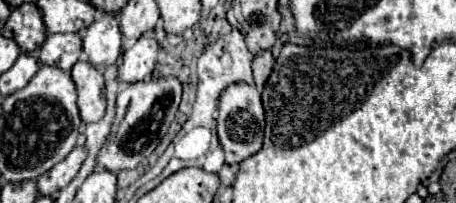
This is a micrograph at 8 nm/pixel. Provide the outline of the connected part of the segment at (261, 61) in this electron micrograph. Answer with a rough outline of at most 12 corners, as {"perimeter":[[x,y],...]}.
{"perimeter":[[270,51],[256,53],[252,61],[254,83],[264,87],[274,67]]}

